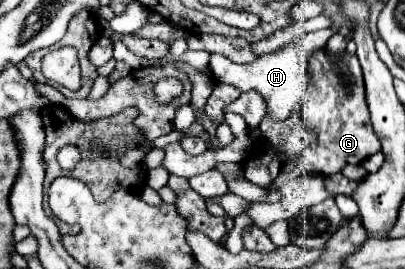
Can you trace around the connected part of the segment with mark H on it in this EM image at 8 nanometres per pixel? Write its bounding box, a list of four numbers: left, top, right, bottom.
[210,46,306,120]

